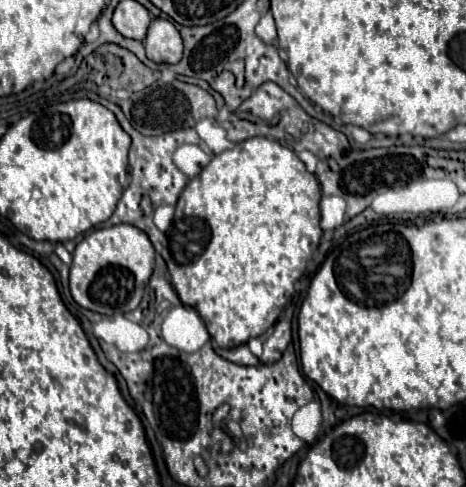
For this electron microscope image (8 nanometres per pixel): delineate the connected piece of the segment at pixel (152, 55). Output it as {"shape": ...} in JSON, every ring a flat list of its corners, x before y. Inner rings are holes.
{"shape":[[154,19,144,39,146,57,154,63,178,63,182,59,182,39,178,29,166,19]]}

